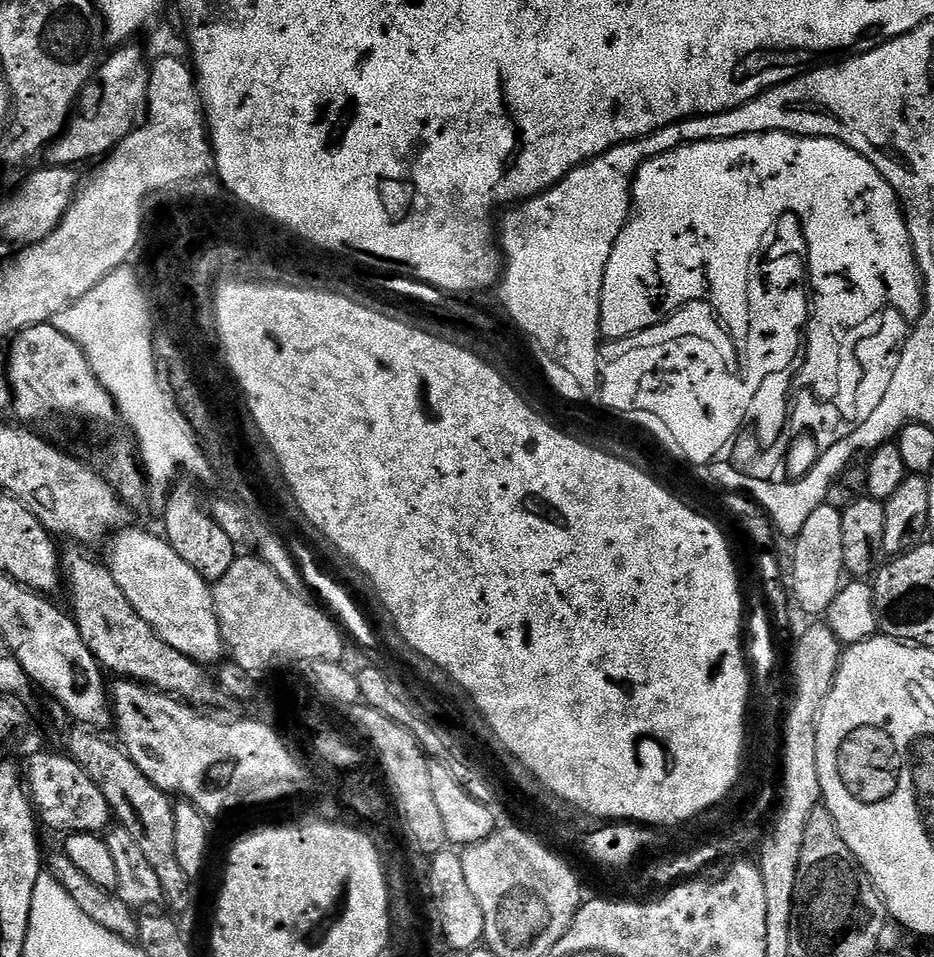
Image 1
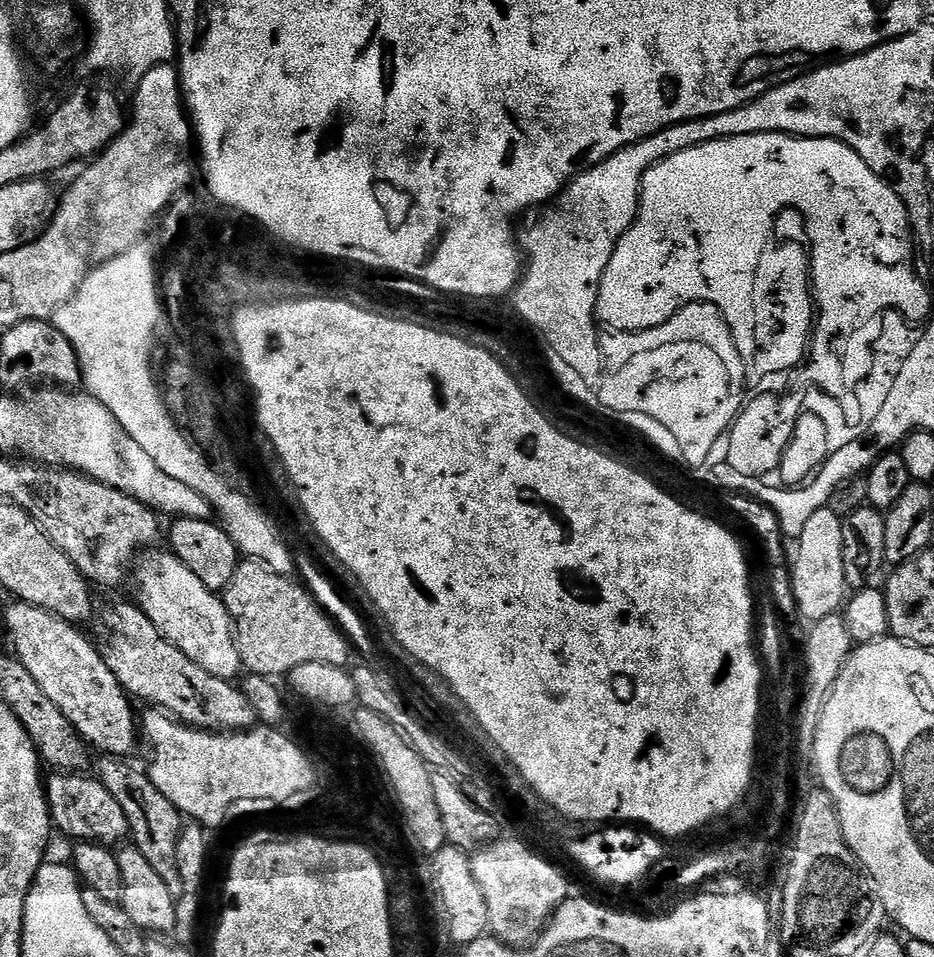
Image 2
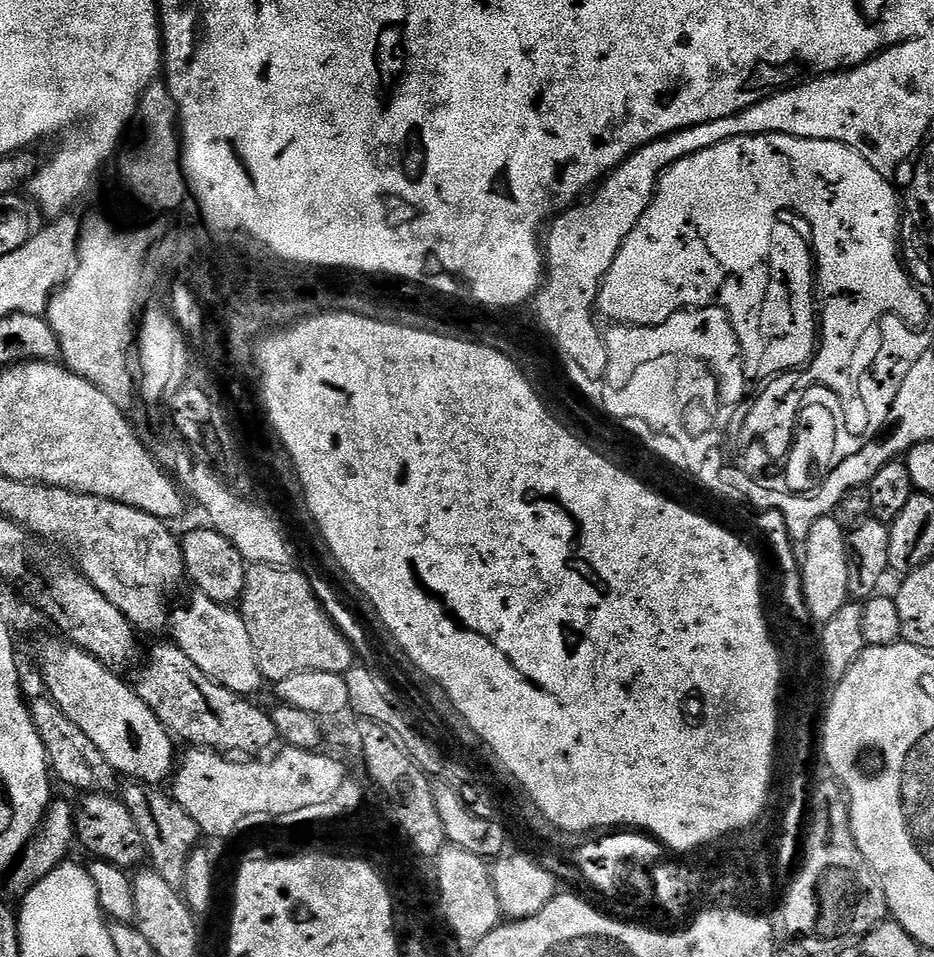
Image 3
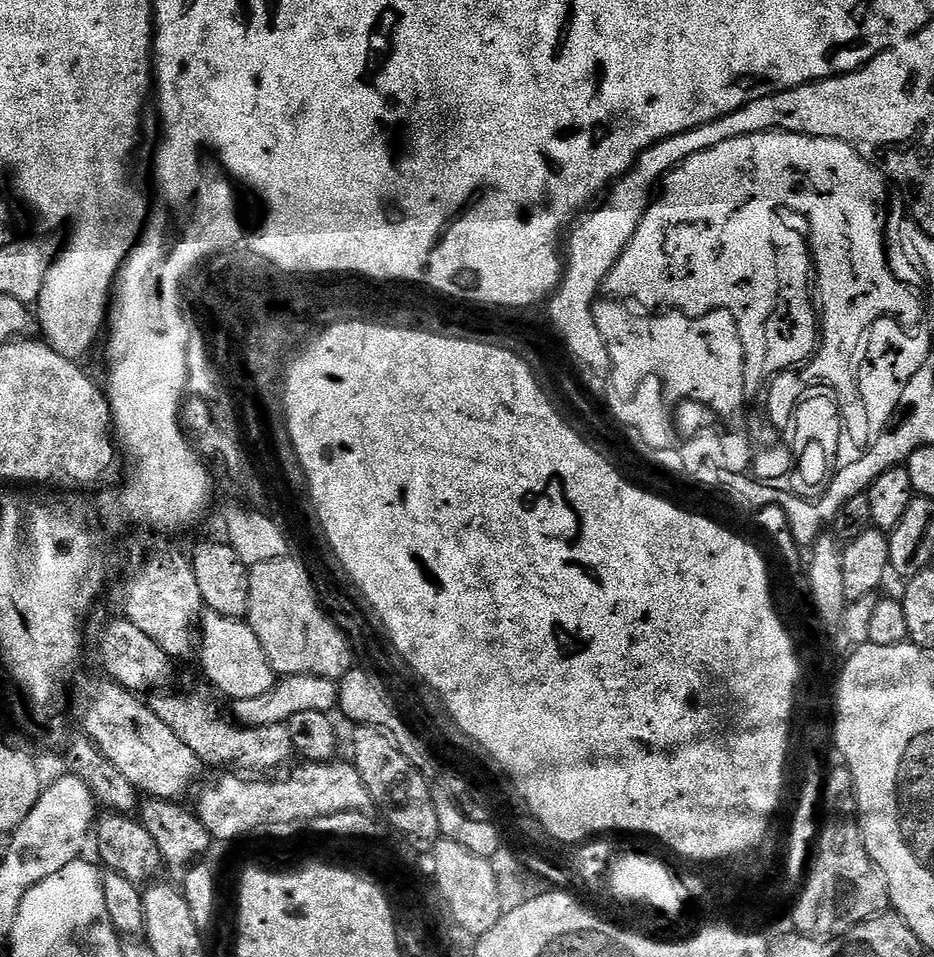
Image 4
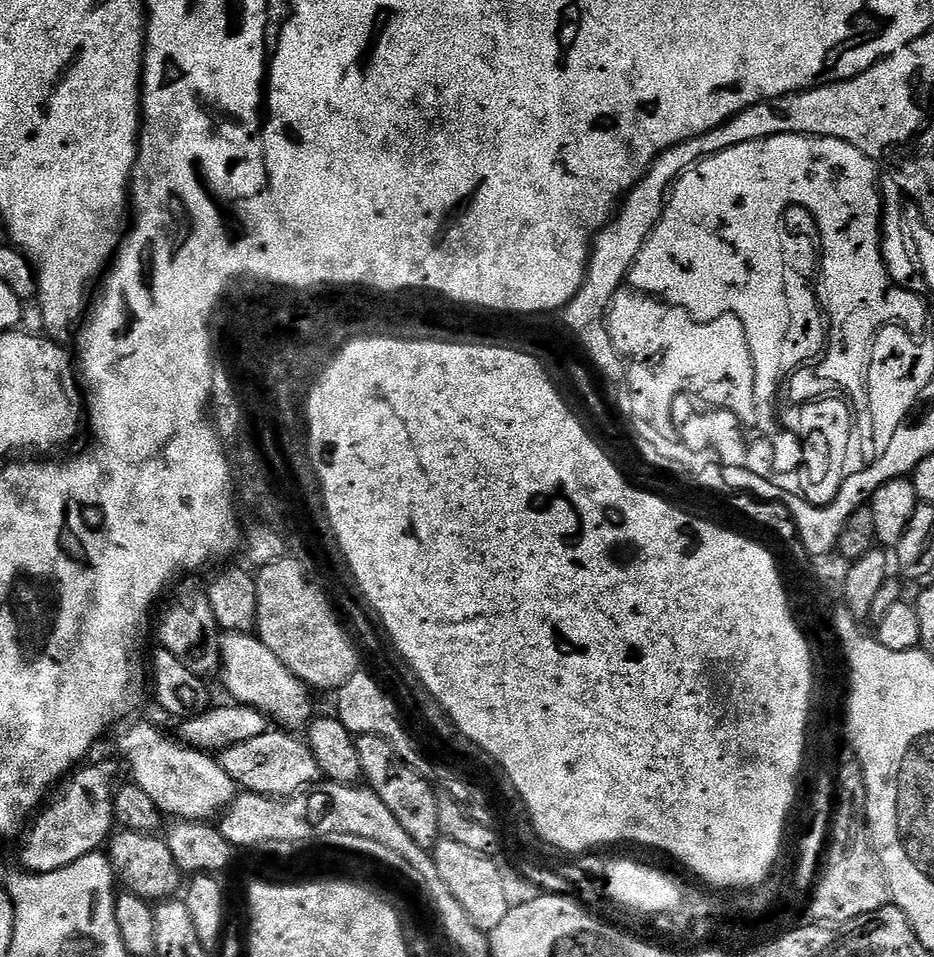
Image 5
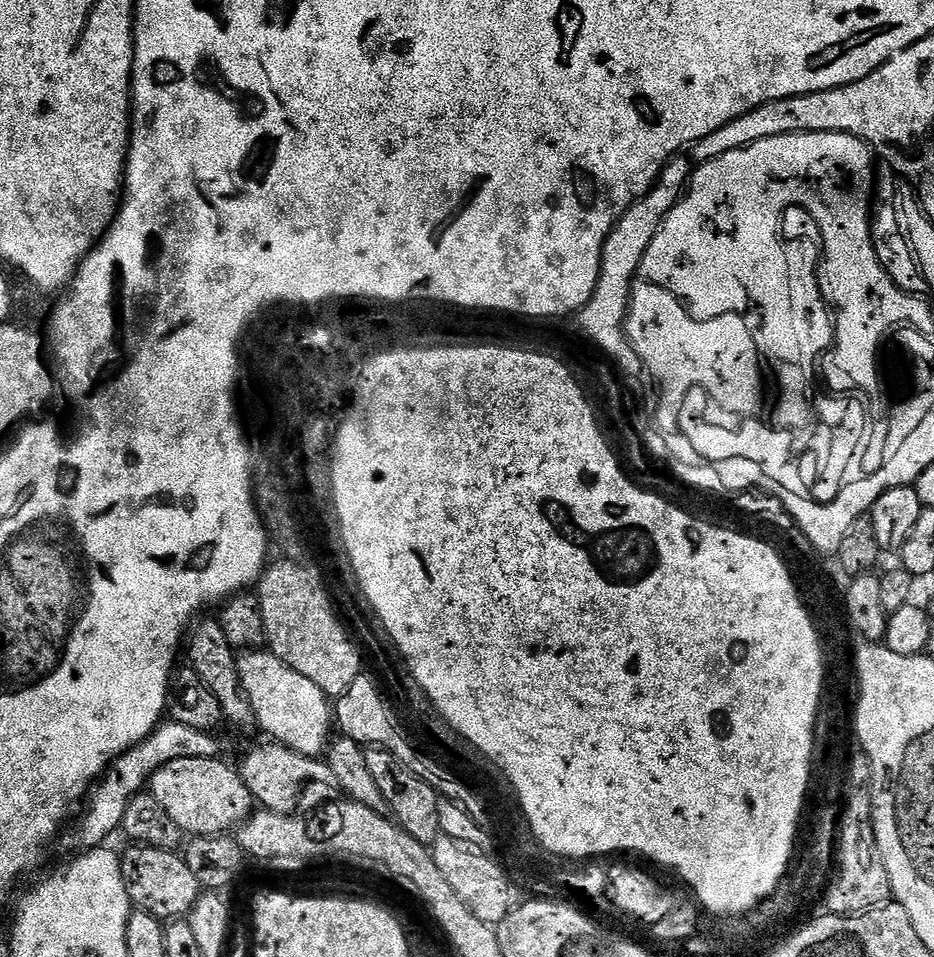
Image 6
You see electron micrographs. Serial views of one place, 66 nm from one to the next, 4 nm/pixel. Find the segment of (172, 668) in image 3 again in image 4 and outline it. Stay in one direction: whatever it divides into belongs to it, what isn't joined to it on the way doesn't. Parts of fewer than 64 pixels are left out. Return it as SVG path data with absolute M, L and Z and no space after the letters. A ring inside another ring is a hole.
M203 686L197 692L176 692L171 694L156 694L151 697L150 707L190 750L205 765L212 764L219 756L229 756L236 764L245 768L248 774L264 774L267 768L276 768L284 764L290 756L290 748L286 743L286 732L280 726L266 726L265 728L249 728L245 730L240 726L228 724L211 724L212 720L212 696L214 692L211 687ZM176 692L176 693L175 693ZM172 695L173 696L168 696ZM153 699L153 700L152 700ZM232 727L232 728L231 728ZM285 744L285 745L284 745ZM248 771L248 772L247 772Z

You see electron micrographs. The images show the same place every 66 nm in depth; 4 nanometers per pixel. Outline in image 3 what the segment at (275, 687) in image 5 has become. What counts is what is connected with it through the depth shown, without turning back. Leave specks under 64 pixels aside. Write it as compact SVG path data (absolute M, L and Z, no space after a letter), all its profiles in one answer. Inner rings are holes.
M196 594L189 604L173 607L170 612L171 639L214 682L226 686L237 696L251 697L262 685L260 667L246 630L246 622L235 607L225 606Z

